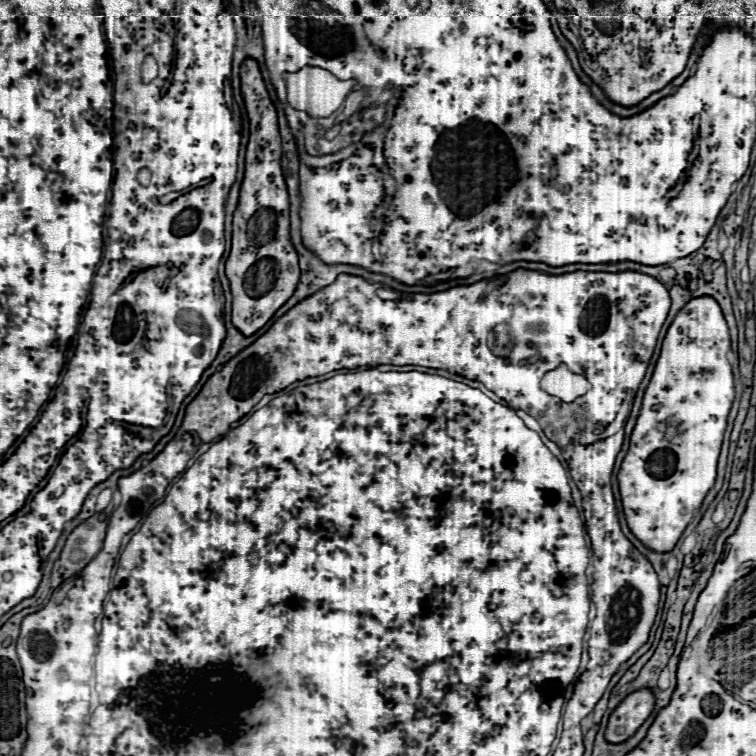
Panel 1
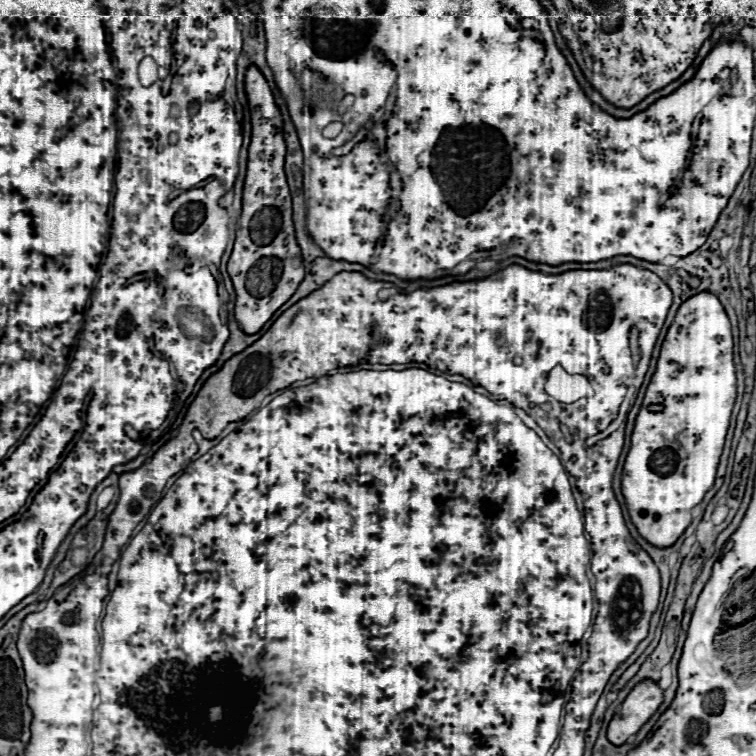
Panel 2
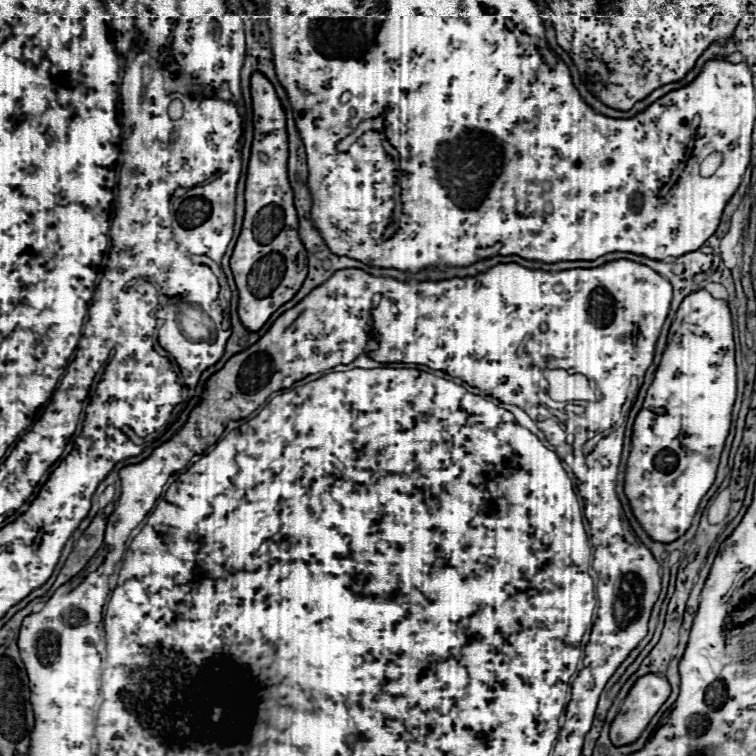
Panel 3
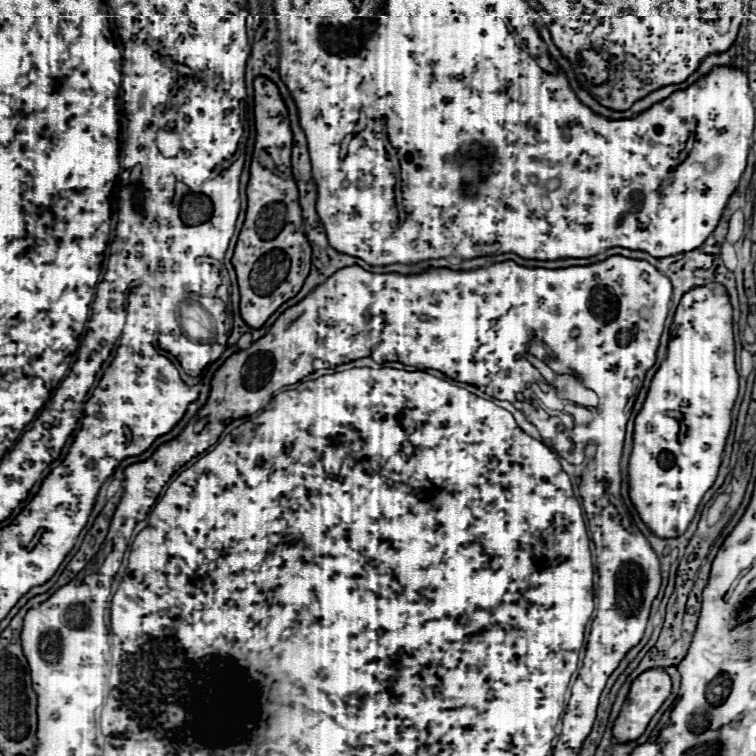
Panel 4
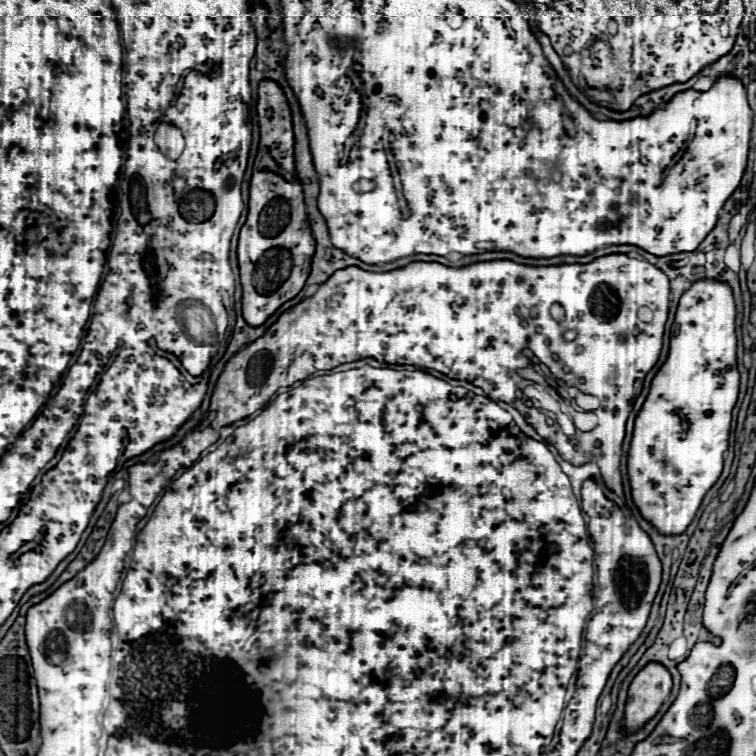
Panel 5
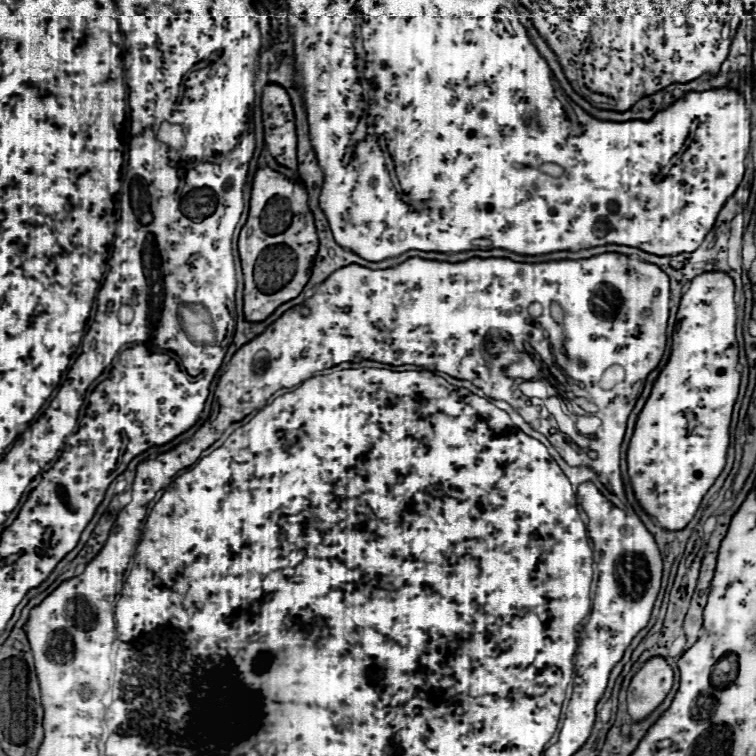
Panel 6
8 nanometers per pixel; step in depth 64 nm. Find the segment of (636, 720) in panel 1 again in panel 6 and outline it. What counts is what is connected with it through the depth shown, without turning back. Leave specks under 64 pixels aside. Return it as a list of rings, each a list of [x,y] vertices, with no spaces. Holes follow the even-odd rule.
[[[660,656],[650,658],[640,668],[628,688],[628,714],[632,722],[644,720],[664,702],[672,688],[672,676],[672,668]]]

